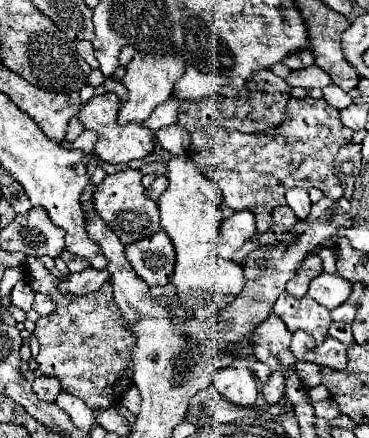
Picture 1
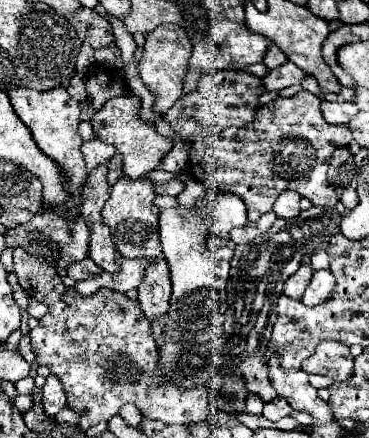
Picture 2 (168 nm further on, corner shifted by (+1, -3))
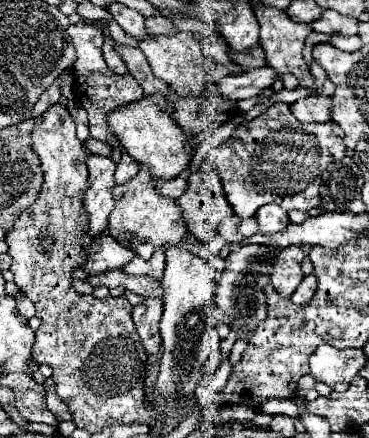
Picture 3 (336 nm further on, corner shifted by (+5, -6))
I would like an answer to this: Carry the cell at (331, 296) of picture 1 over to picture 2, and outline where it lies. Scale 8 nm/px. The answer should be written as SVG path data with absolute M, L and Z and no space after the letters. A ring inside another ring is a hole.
M319 270L313 274L301 302L307 306L317 306L317 304L329 300L329 296L333 296L333 288L335 288L333 274L329 270Z

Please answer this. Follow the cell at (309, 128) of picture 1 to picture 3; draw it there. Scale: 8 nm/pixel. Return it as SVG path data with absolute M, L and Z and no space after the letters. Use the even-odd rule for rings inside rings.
M275 103L265 113L255 117L253 121L247 121L241 127L237 127L233 137L229 141L225 141L221 147L211 149L203 163L213 163L213 169L217 171L217 175L223 181L227 201L233 207L235 215L241 219L253 217L255 211L267 203L277 203L285 211L291 211L291 209L309 211L321 203L319 185L321 185L321 173L325 171L327 163L341 161L345 157L343 137L345 137L345 133L337 123L327 123L327 133L319 133L319 135L305 133L303 123L299 123L295 119L289 105Z

